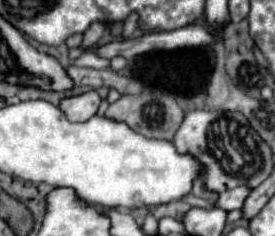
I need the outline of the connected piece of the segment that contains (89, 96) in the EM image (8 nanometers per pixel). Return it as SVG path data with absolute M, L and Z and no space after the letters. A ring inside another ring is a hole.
M95 90L91 92L85 92L81 96L73 96L73 98L65 98L59 108L65 112L65 116L71 120L71 122L87 122L91 116L97 114L97 108L99 108L99 94Z

